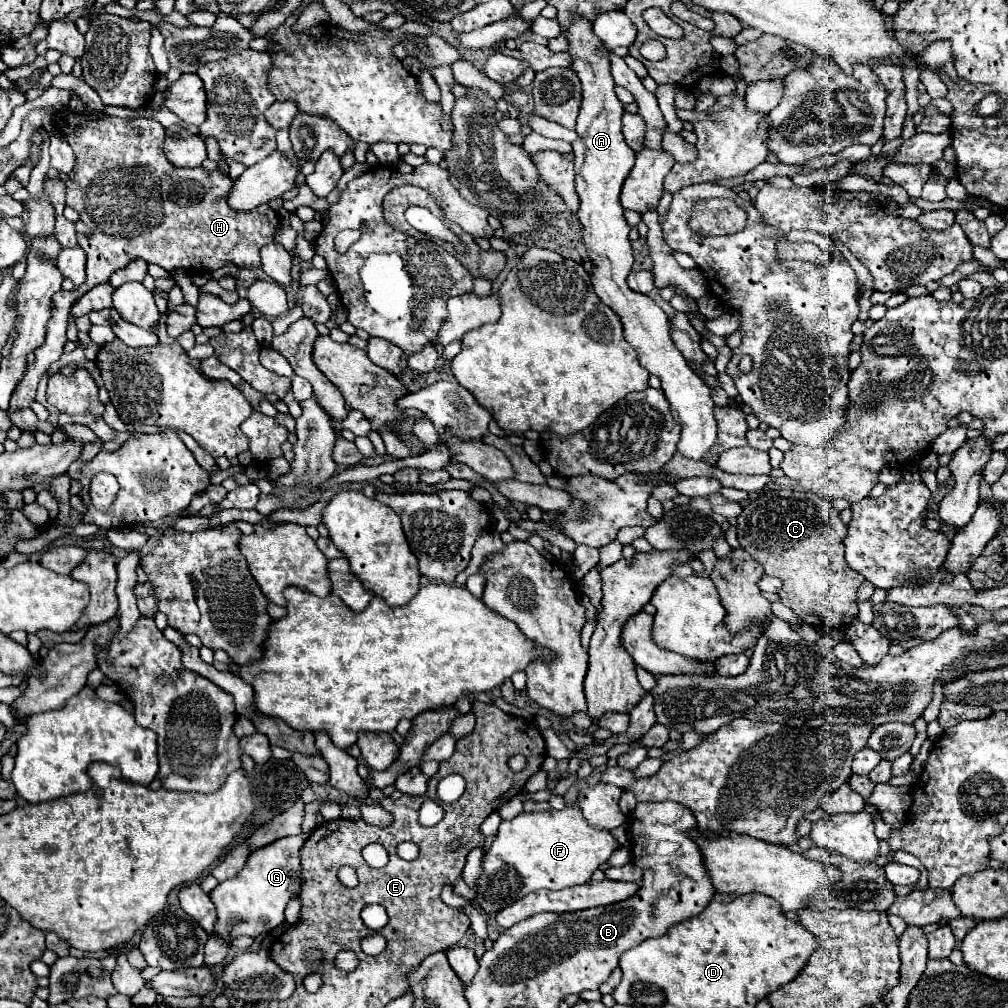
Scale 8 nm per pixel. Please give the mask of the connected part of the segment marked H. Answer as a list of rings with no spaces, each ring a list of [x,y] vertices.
[[[69,109],[57,111],[57,127],[67,137],[69,145],[75,151],[77,165],[67,181],[67,205],[81,215],[81,221],[89,227],[89,233],[77,233],[79,247],[87,253],[87,279],[81,287],[71,291],[59,291],[53,295],[53,315],[49,319],[47,337],[41,349],[35,351],[35,363],[27,367],[25,379],[17,385],[17,391],[11,395],[11,405],[7,413],[15,413],[27,409],[35,401],[37,383],[41,375],[49,369],[51,363],[59,361],[63,353],[63,345],[67,343],[67,315],[71,305],[83,297],[93,287],[107,283],[109,277],[127,267],[127,263],[135,259],[145,259],[147,263],[155,263],[165,271],[173,269],[187,269],[195,273],[209,273],[225,263],[235,263],[245,269],[261,267],[259,251],[261,247],[273,243],[273,237],[281,225],[277,213],[267,205],[259,205],[251,211],[235,211],[227,203],[227,195],[233,187],[233,181],[219,173],[207,171],[203,167],[197,169],[179,169],[165,159],[163,153],[163,139],[165,129],[155,119],[119,119],[119,117],[87,117],[87,115],[73,115]]]

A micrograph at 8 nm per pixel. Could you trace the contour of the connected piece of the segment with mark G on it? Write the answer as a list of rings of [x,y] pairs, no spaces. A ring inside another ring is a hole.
[[[293,835],[285,837],[269,847],[263,847],[261,851],[253,851],[243,867],[243,871],[229,879],[219,883],[211,891],[211,901],[217,907],[217,935],[225,941],[239,935],[257,937],[261,933],[267,933],[283,923],[283,911],[287,903],[295,897],[295,893],[301,889],[301,857],[299,849],[303,847],[307,835]]]

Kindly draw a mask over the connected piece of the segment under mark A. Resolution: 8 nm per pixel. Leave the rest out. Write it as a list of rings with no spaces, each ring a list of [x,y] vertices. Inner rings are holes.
[[[575,19],[567,31],[567,39],[569,53],[573,57],[571,67],[577,71],[583,87],[583,103],[575,127],[579,139],[577,143],[573,143],[573,153],[577,165],[575,187],[581,199],[577,215],[583,223],[583,241],[589,251],[589,259],[595,265],[591,281],[597,289],[599,299],[613,307],[613,311],[621,317],[623,333],[639,351],[641,365],[651,375],[661,379],[661,389],[669,399],[671,415],[681,425],[681,441],[677,443],[679,455],[703,461],[709,455],[711,447],[717,443],[717,419],[713,413],[715,403],[711,399],[711,389],[703,383],[699,375],[689,369],[681,351],[675,347],[671,339],[671,323],[665,311],[647,295],[631,291],[625,281],[633,267],[633,249],[629,241],[631,227],[623,217],[619,193],[623,187],[623,179],[629,175],[635,163],[635,151],[625,143],[621,131],[623,105],[613,91],[615,83],[609,75],[609,63],[605,63],[607,49],[593,35],[593,29],[587,19]]]

